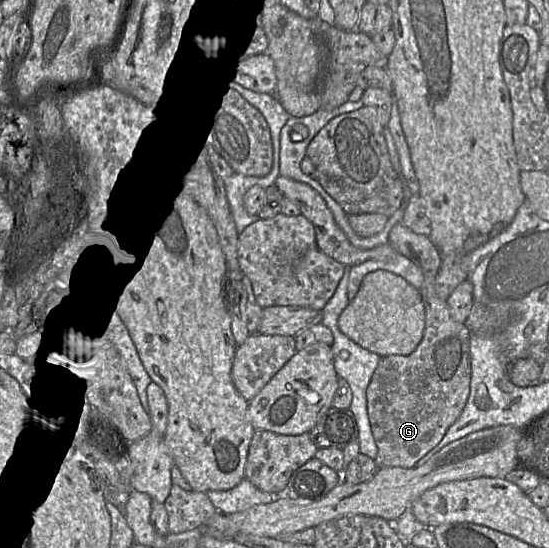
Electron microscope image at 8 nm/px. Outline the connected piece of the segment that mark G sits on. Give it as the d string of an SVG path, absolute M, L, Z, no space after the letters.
M398 223L389 233L389 244L422 271L423 283L419 290L425 307L425 328L423 338L412 354L381 357L367 387L367 411L378 447L375 459L377 467L410 469L416 467L417 463L442 441L466 406L471 381L470 332L464 324L451 317L447 301L440 299L436 293L436 277L442 261L441 253L430 237L416 234L402 223Z

